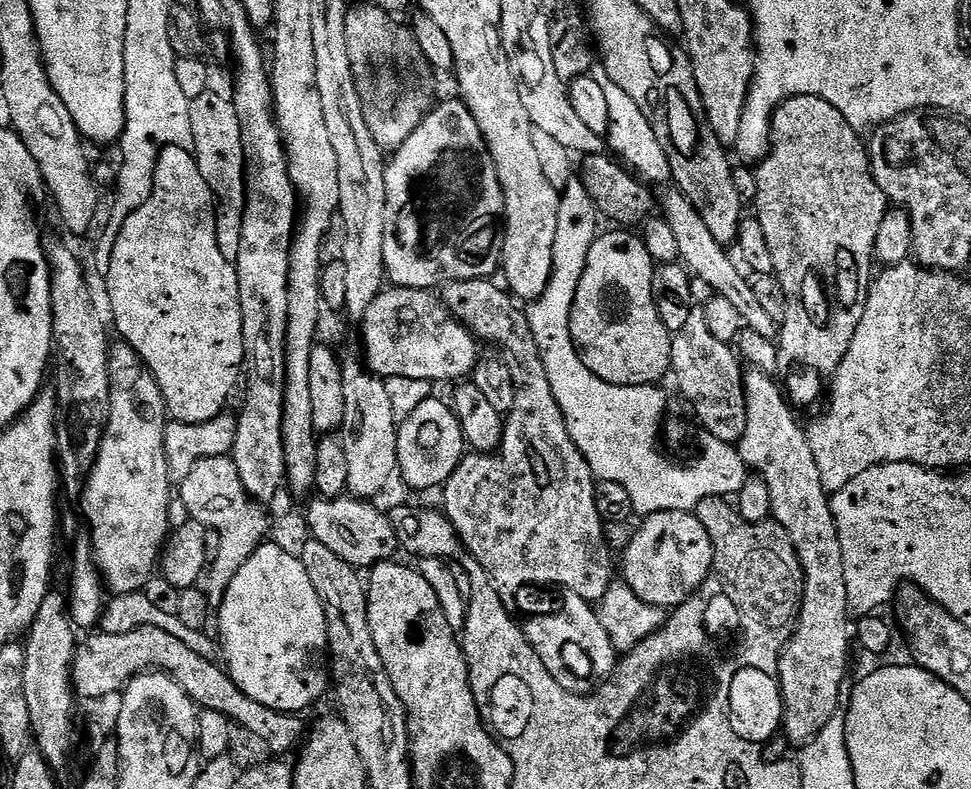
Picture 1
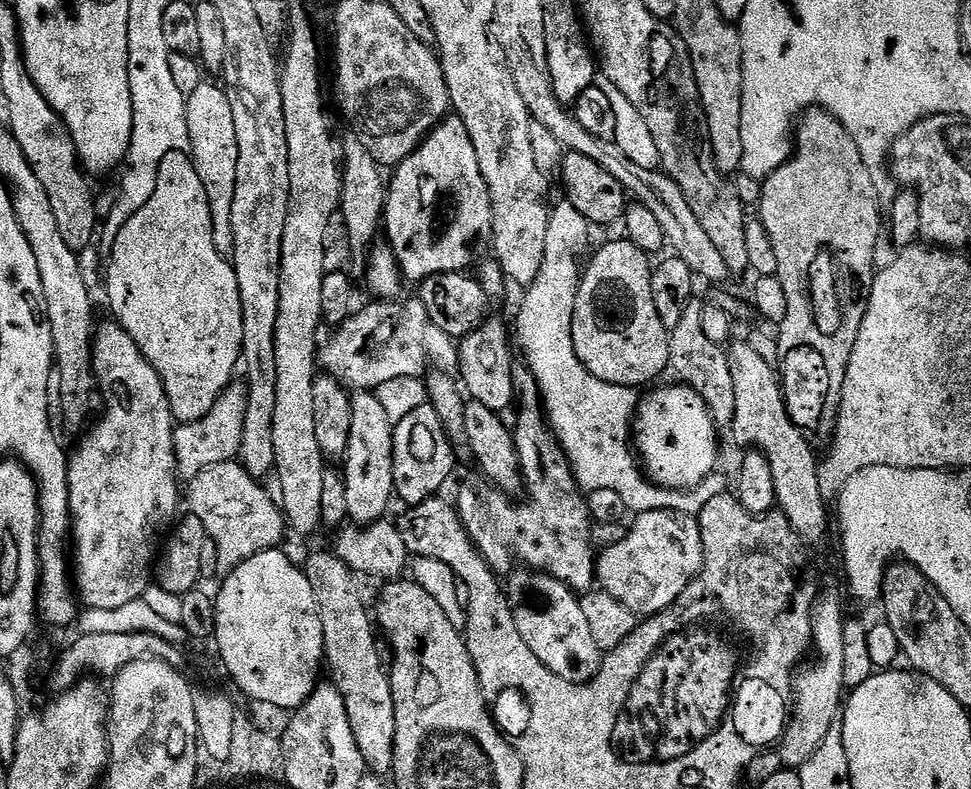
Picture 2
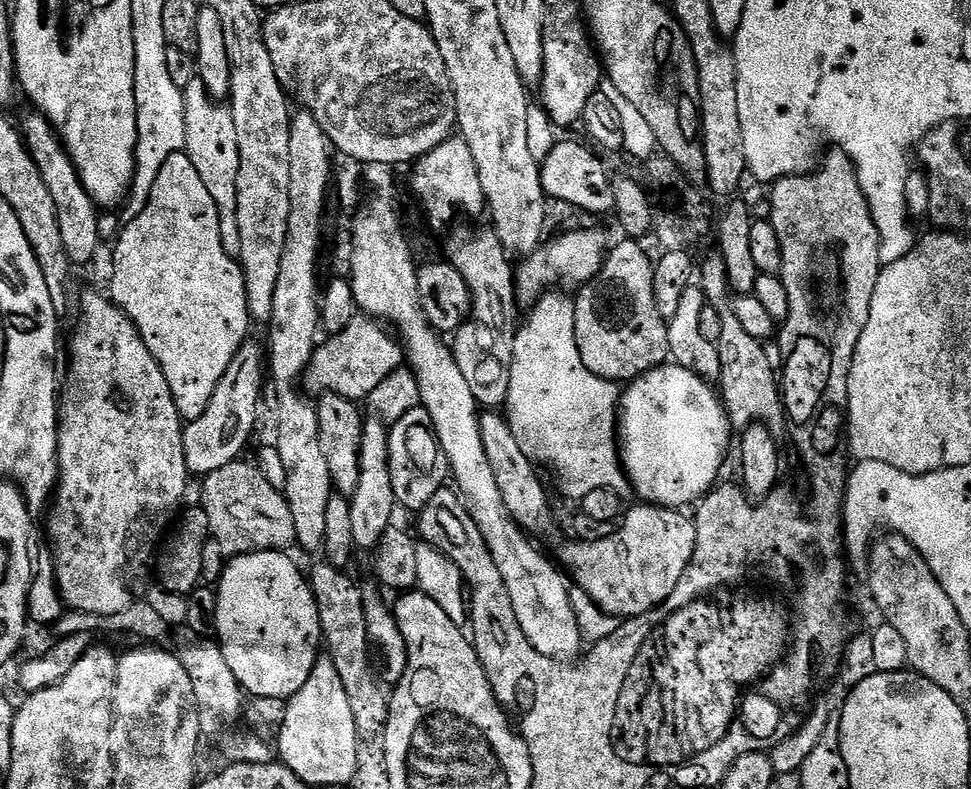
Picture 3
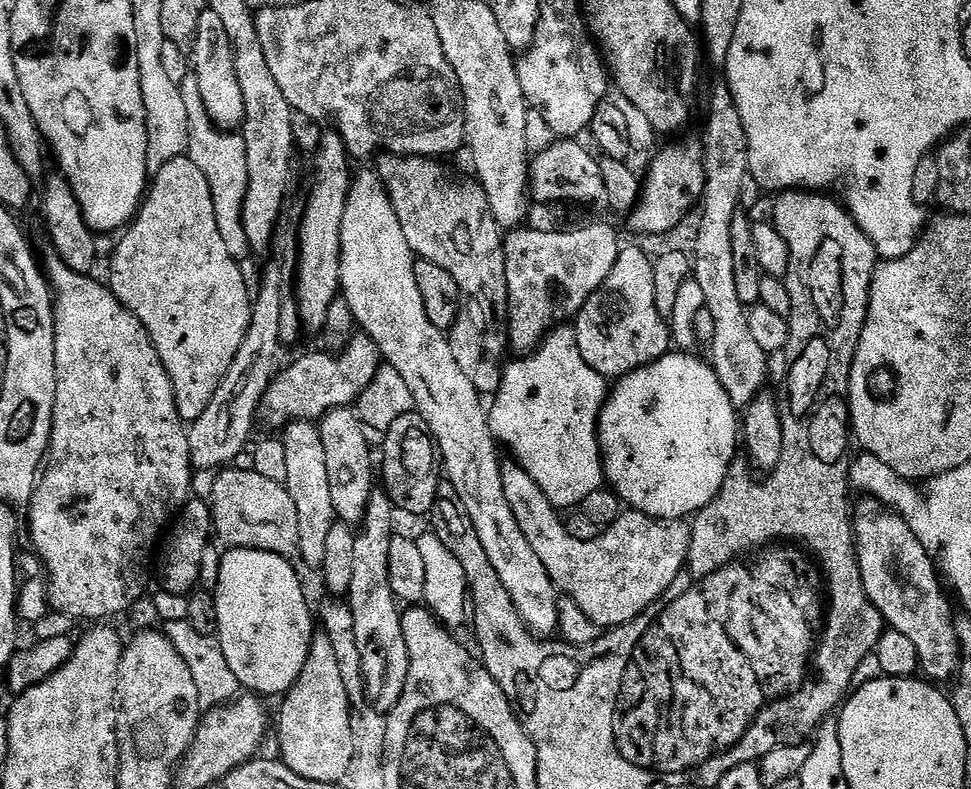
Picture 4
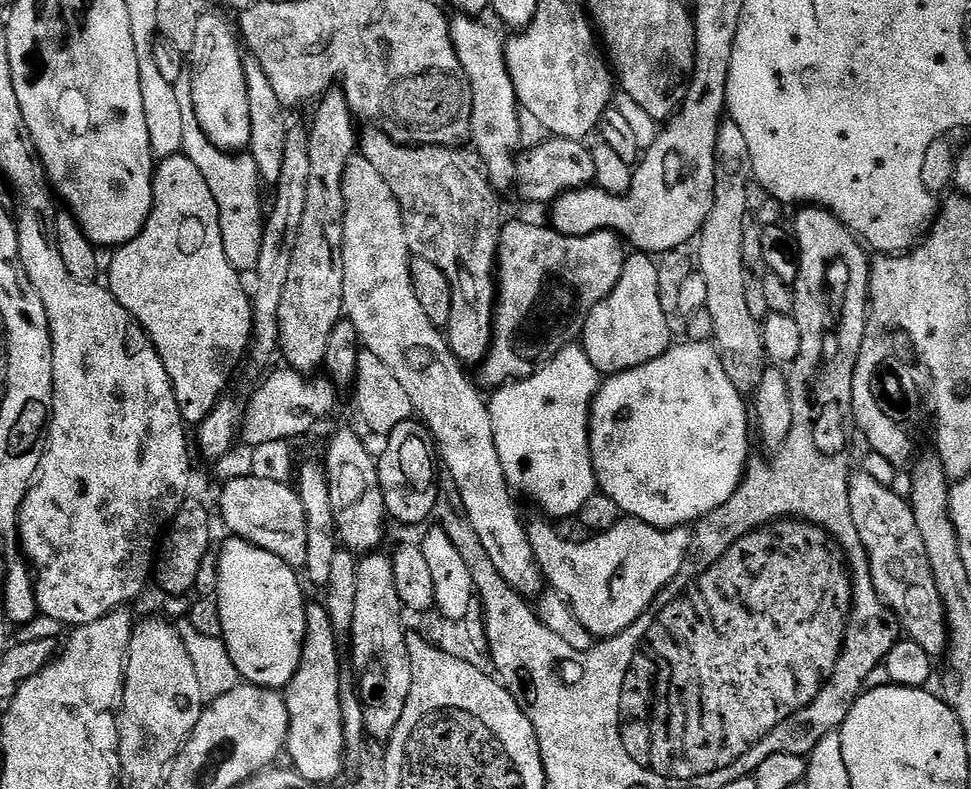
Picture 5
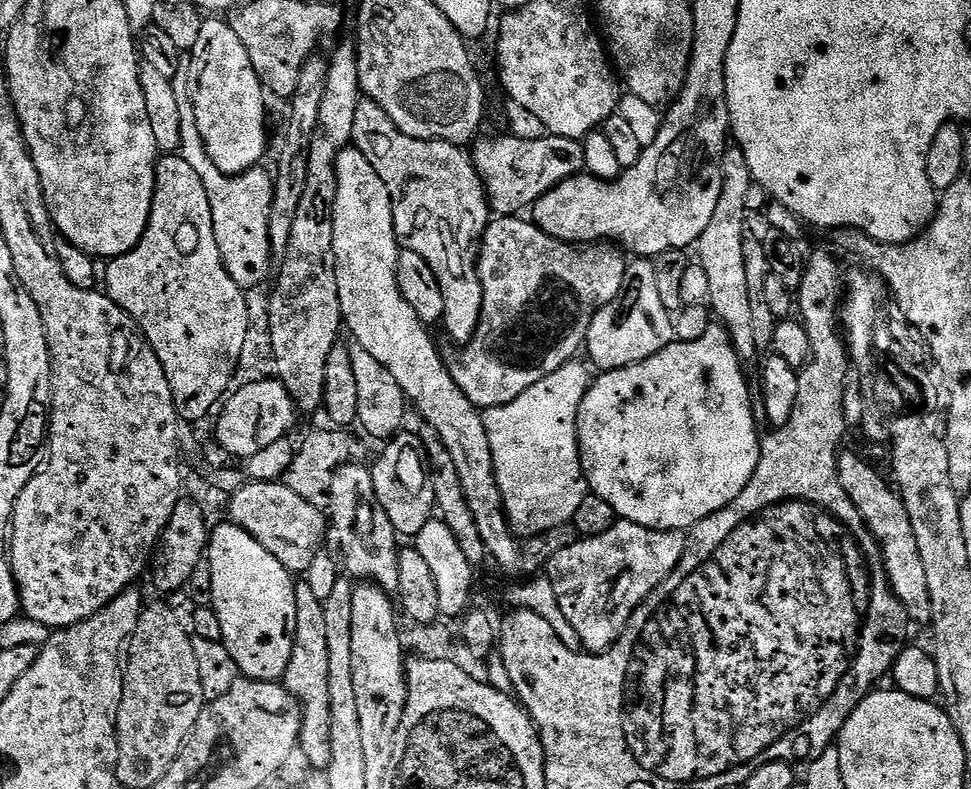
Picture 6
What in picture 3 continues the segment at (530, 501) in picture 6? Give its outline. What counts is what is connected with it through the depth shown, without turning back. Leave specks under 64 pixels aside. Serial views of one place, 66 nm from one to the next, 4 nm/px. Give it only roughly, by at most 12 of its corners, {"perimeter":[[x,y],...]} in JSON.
{"perimeter":[[548,290],[512,347],[506,419],[568,500],[633,495],[622,388]]}

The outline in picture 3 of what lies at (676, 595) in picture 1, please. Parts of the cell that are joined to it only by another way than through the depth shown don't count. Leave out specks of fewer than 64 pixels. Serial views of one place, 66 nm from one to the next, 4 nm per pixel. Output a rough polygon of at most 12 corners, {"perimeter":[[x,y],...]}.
{"perimeter":[[640,502],[608,538],[560,552],[606,614],[670,598],[696,522]]}

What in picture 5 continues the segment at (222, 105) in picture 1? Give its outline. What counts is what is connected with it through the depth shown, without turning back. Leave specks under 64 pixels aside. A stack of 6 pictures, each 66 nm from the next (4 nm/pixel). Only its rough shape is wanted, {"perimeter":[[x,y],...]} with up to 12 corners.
{"perimeter":[[178,78],[182,152],[214,202],[226,258],[251,273],[262,250],[262,181],[251,154],[223,152]]}

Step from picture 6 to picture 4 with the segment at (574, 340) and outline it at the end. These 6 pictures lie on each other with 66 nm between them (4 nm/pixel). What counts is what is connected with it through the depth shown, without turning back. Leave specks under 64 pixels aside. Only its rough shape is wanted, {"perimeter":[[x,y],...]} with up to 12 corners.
{"perimeter":[[608,224],[504,237],[508,342],[531,354],[606,282]]}

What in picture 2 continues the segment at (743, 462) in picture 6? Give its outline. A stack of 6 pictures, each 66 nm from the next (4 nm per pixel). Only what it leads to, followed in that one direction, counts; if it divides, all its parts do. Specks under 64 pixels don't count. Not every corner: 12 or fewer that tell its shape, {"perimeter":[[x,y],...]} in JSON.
{"perimeter":[[687,384],[653,387],[634,417],[647,479],[697,488],[718,427]]}

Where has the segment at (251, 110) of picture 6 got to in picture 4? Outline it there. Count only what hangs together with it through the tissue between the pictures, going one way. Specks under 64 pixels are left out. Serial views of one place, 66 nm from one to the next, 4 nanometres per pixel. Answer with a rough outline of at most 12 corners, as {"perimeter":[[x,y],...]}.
{"perimeter":[[218,14],[198,18],[190,53],[218,128],[244,123],[234,54]]}

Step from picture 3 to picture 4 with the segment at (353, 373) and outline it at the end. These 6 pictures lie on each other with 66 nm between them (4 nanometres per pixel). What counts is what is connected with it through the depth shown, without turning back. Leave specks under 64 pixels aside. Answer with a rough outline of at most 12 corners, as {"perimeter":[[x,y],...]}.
{"perimeter":[[363,334],[277,371],[259,423],[283,430],[355,405],[381,366]]}

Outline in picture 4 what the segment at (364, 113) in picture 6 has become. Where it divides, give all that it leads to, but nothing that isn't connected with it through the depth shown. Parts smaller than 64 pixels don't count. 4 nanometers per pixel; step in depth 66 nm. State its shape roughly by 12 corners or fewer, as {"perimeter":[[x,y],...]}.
{"perimeter":[[384,154],[378,175],[419,259],[468,320],[458,367],[495,394],[510,348],[505,233],[475,179]]}

